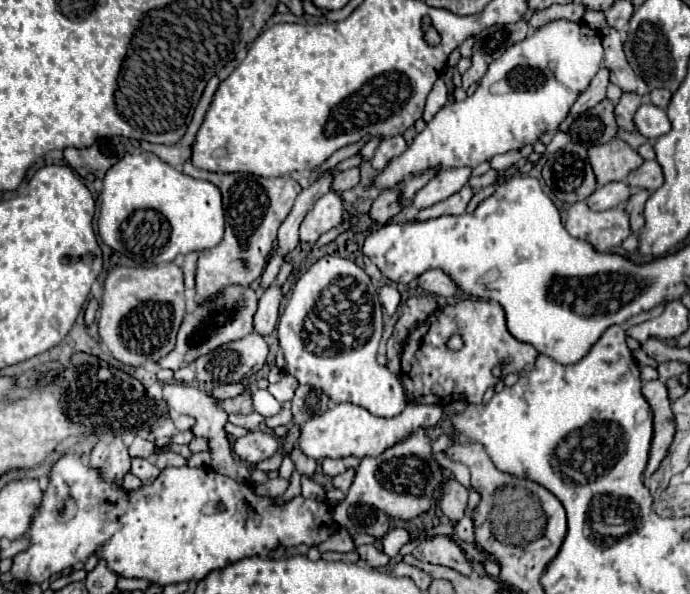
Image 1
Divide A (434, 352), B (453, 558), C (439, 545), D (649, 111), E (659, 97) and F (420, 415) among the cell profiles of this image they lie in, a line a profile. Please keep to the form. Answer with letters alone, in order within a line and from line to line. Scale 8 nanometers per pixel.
A
B C
D
E
F

